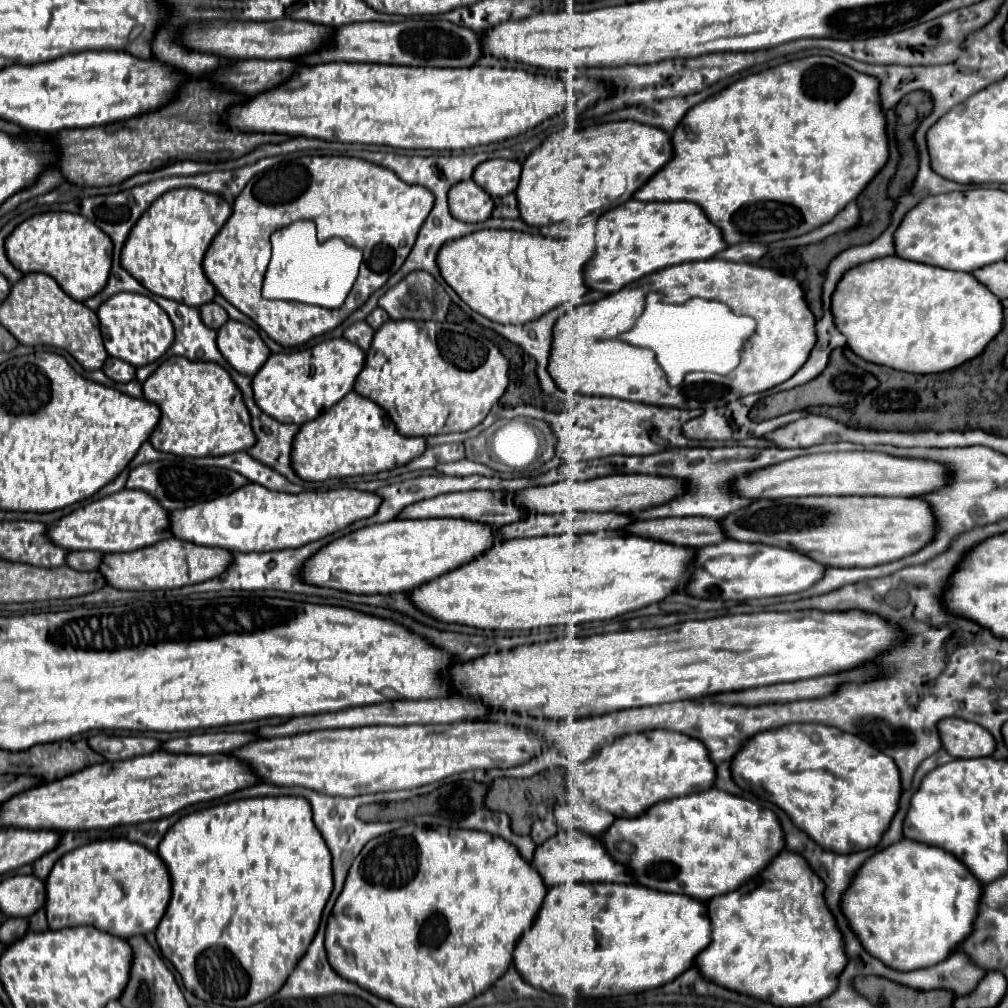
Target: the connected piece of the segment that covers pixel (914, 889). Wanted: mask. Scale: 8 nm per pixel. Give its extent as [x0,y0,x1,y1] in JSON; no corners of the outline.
[840,838,980,970]

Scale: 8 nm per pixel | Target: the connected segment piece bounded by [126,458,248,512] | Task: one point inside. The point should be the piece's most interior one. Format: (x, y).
(176, 483)

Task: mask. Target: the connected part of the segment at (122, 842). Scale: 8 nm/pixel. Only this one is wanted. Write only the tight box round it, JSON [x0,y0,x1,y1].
[46,838,170,938]

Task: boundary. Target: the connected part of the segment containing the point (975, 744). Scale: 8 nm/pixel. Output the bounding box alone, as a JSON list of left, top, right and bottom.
[938,718,994,758]

